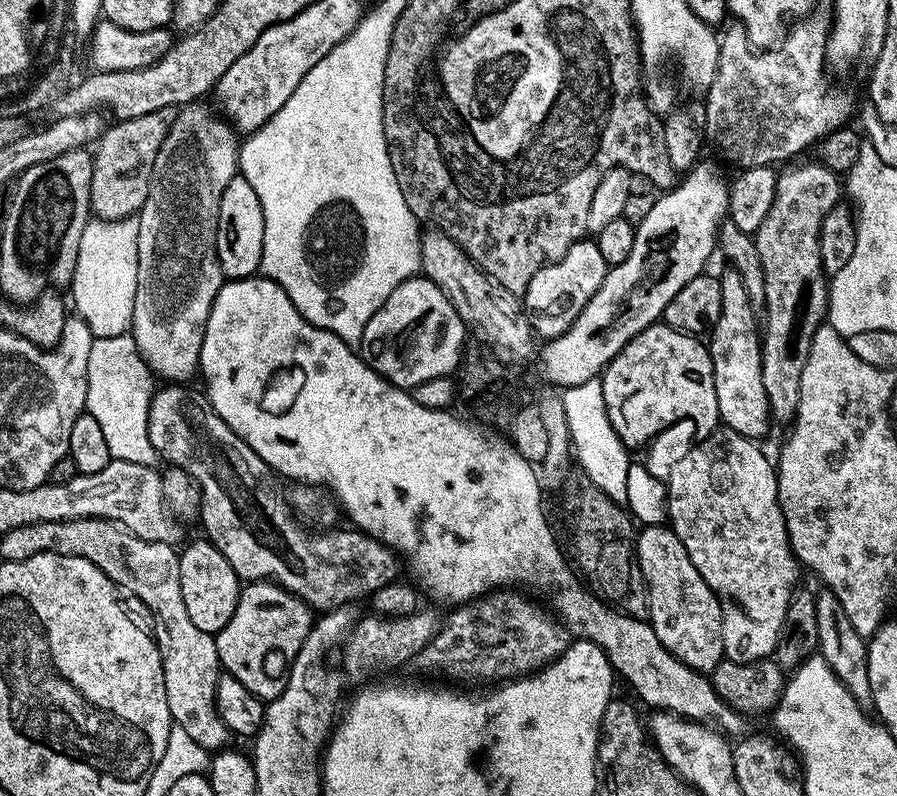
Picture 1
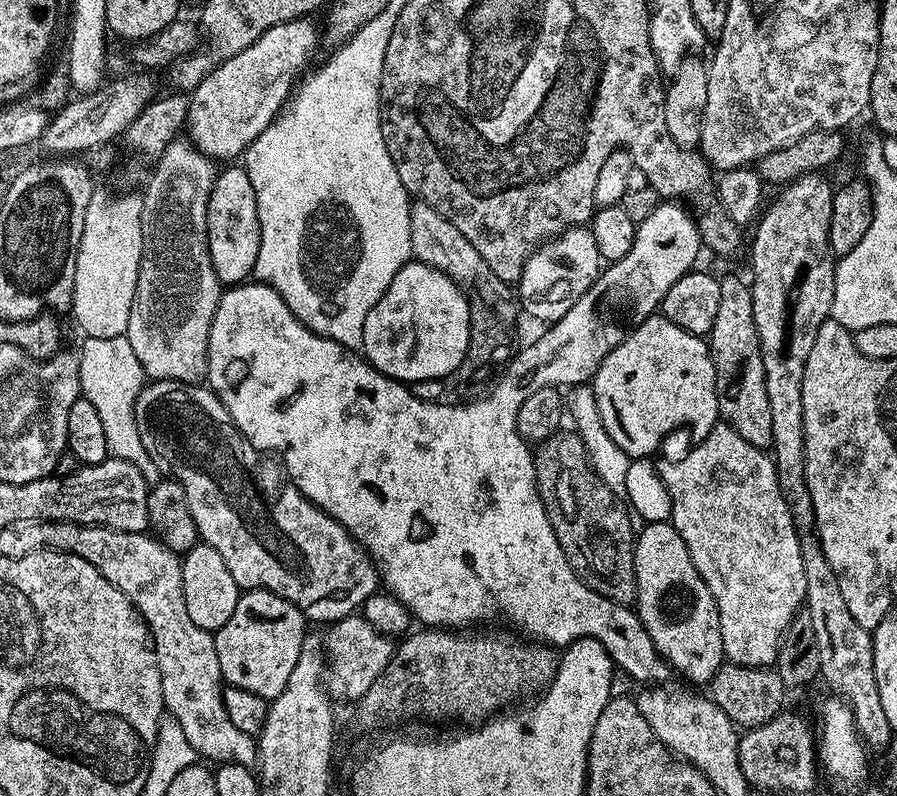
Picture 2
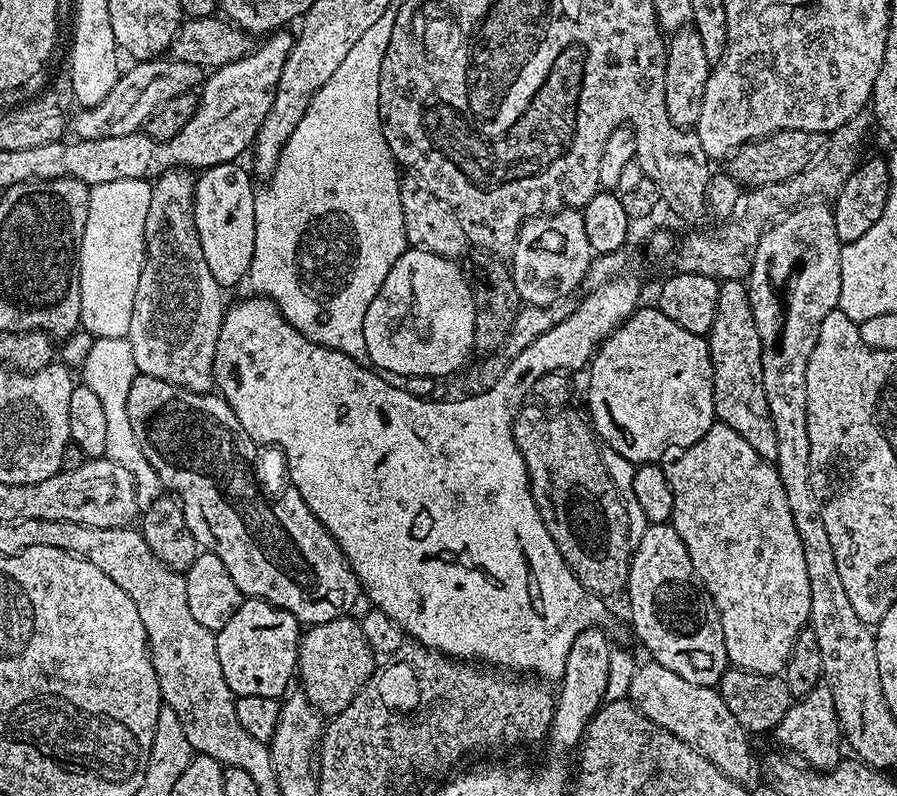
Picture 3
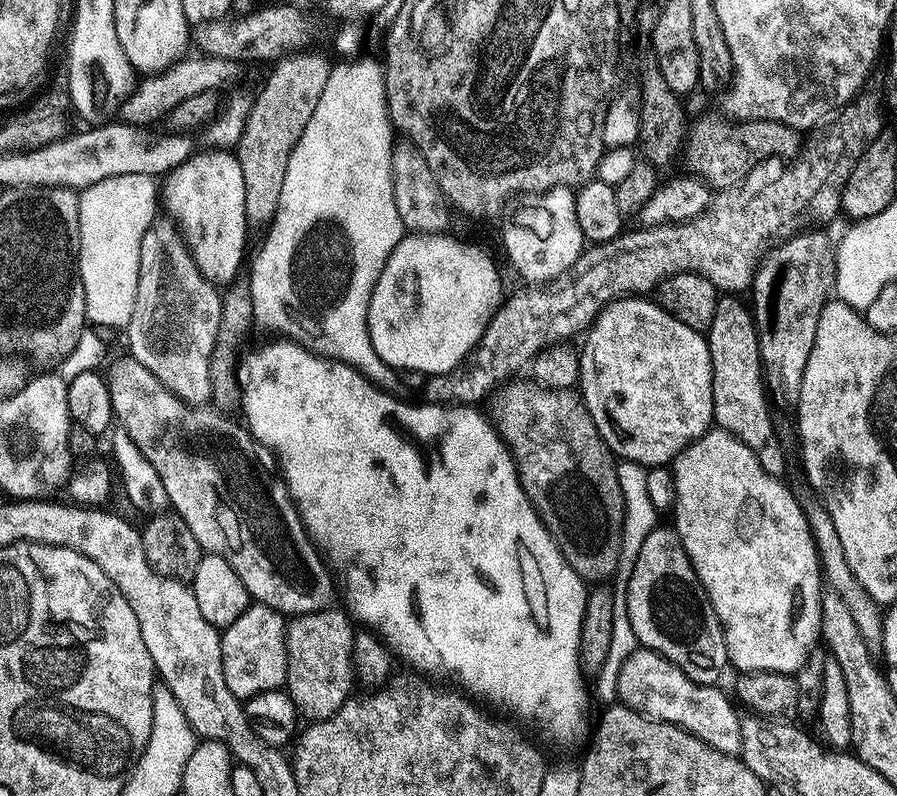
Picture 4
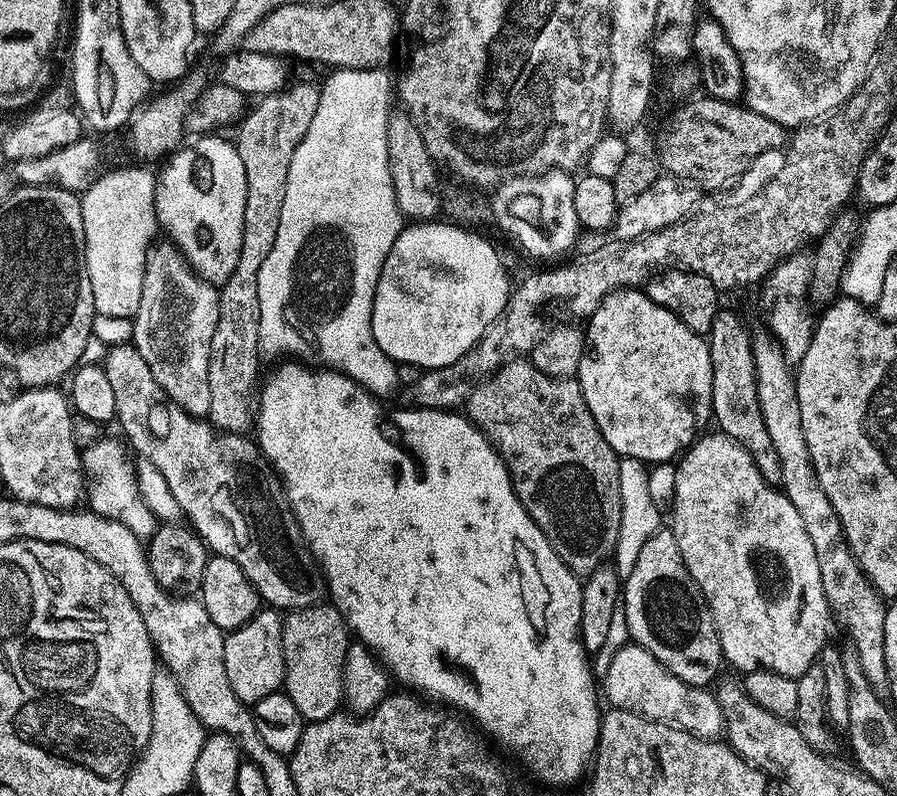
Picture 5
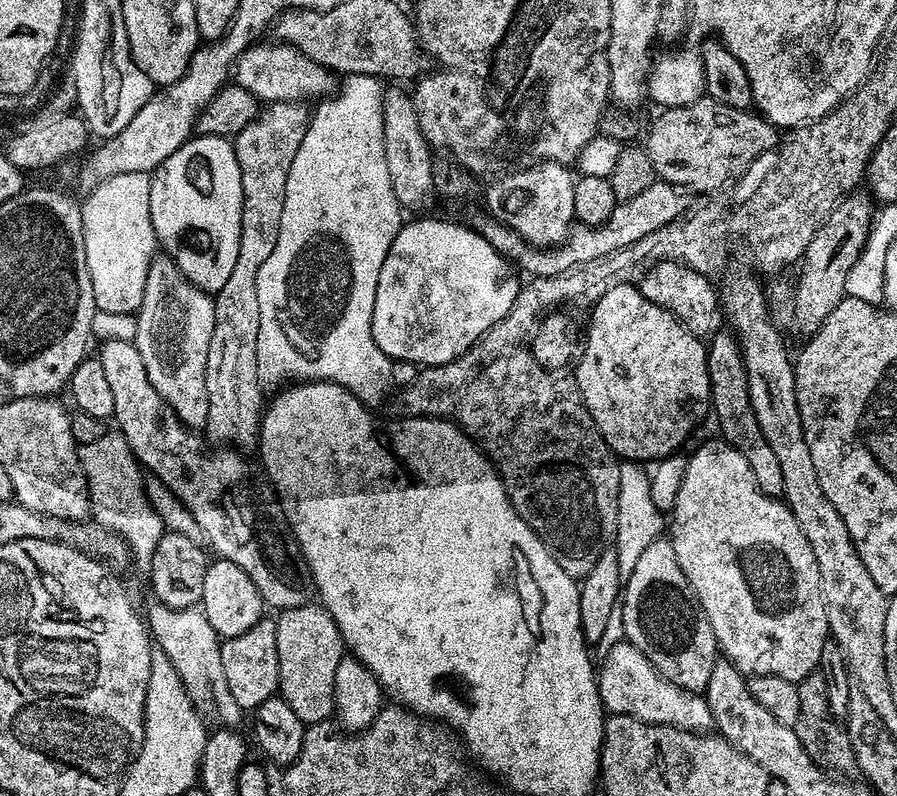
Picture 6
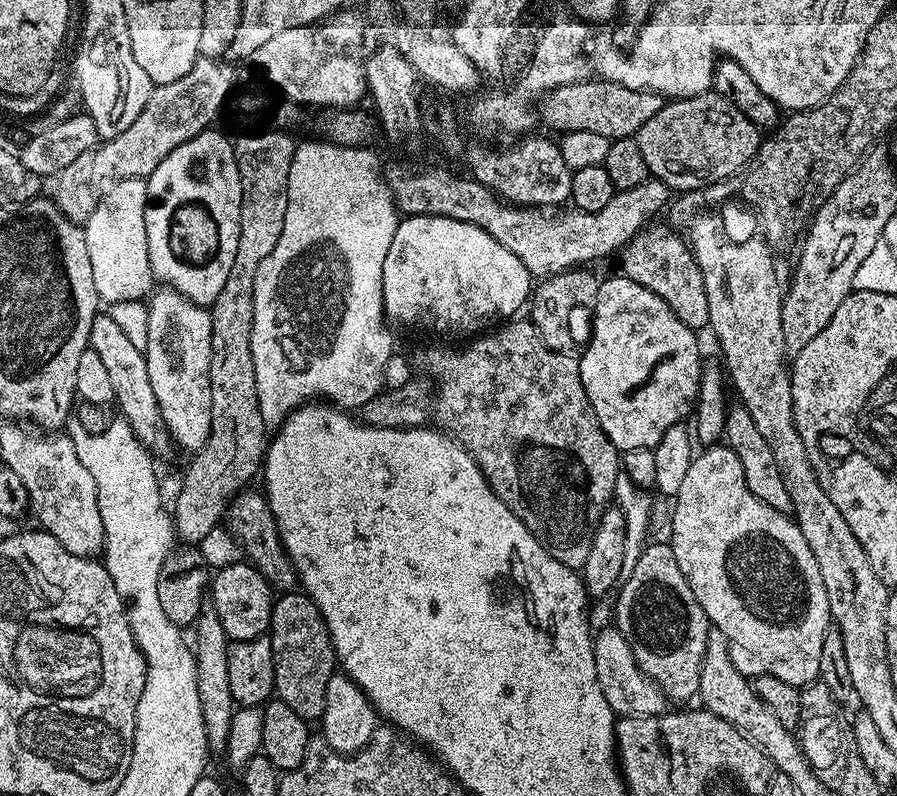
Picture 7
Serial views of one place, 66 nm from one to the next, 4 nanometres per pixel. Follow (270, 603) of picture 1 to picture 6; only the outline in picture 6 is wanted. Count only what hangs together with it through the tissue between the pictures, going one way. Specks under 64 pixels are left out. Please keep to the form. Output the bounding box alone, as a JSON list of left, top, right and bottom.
[220,618,280,710]

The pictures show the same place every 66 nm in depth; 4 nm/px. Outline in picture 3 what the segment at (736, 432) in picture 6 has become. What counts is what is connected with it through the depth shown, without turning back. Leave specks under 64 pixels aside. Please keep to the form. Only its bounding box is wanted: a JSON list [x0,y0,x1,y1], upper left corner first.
[706,280,778,462]

